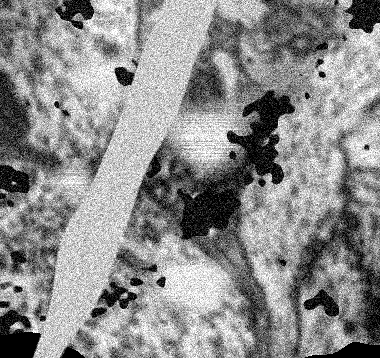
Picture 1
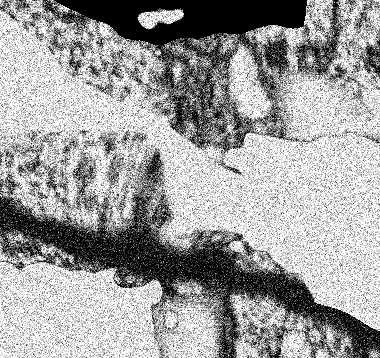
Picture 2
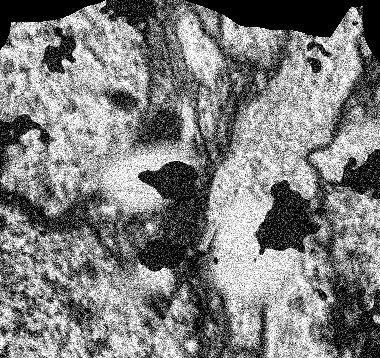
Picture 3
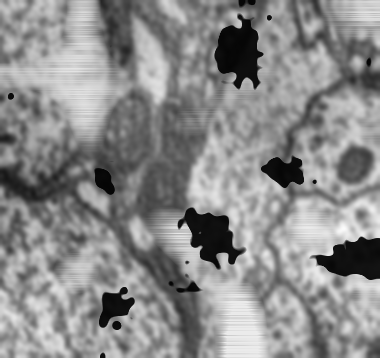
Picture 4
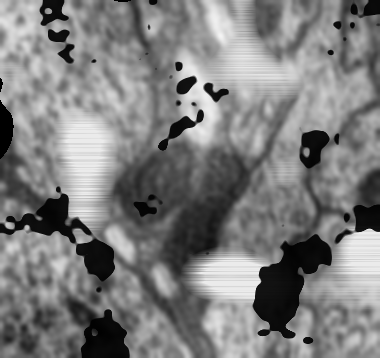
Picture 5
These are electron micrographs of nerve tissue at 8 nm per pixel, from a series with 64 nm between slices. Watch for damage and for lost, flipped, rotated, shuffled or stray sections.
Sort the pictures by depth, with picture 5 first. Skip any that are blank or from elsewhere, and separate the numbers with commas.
5, 4, 2, 1, 3

